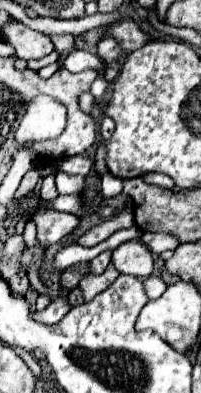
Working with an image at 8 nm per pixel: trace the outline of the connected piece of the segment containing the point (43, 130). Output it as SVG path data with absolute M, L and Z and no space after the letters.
M38 96L28 104L20 128L16 130L16 148L44 142L48 138L54 140L64 132L64 126L66 108L50 96Z

